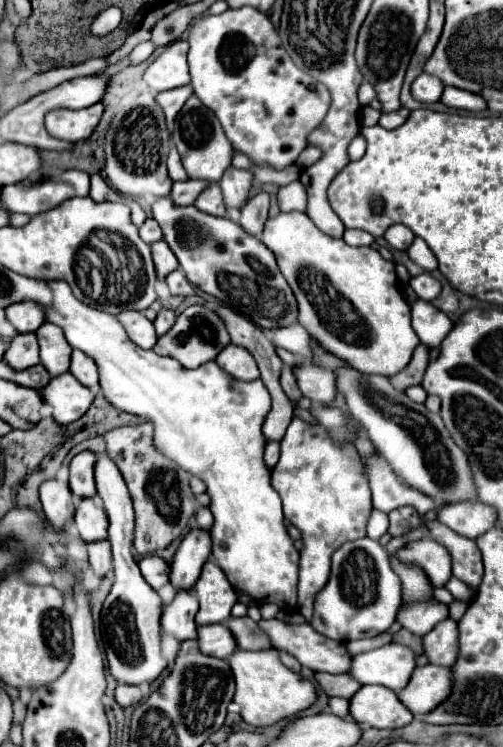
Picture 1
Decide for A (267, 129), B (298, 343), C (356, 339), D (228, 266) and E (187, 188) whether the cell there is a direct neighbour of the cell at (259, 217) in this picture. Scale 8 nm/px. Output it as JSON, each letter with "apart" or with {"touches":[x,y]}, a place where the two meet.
{"A":"apart","B":"apart","C":{"touches":[263,227]},"D":{"touches":[246,230]},"E":"apart"}

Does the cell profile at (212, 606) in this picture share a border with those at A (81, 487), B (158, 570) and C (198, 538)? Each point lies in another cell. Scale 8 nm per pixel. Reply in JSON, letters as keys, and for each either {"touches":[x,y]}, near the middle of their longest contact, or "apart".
{"A":"apart","B":"apart","C":{"touches":[200,573]}}

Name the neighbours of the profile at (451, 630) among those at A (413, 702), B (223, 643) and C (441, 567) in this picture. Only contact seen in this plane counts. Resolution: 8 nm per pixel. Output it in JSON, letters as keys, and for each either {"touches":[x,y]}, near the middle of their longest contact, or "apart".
{"A":{"touches":[440,664]},"B":"apart","C":"apart"}

